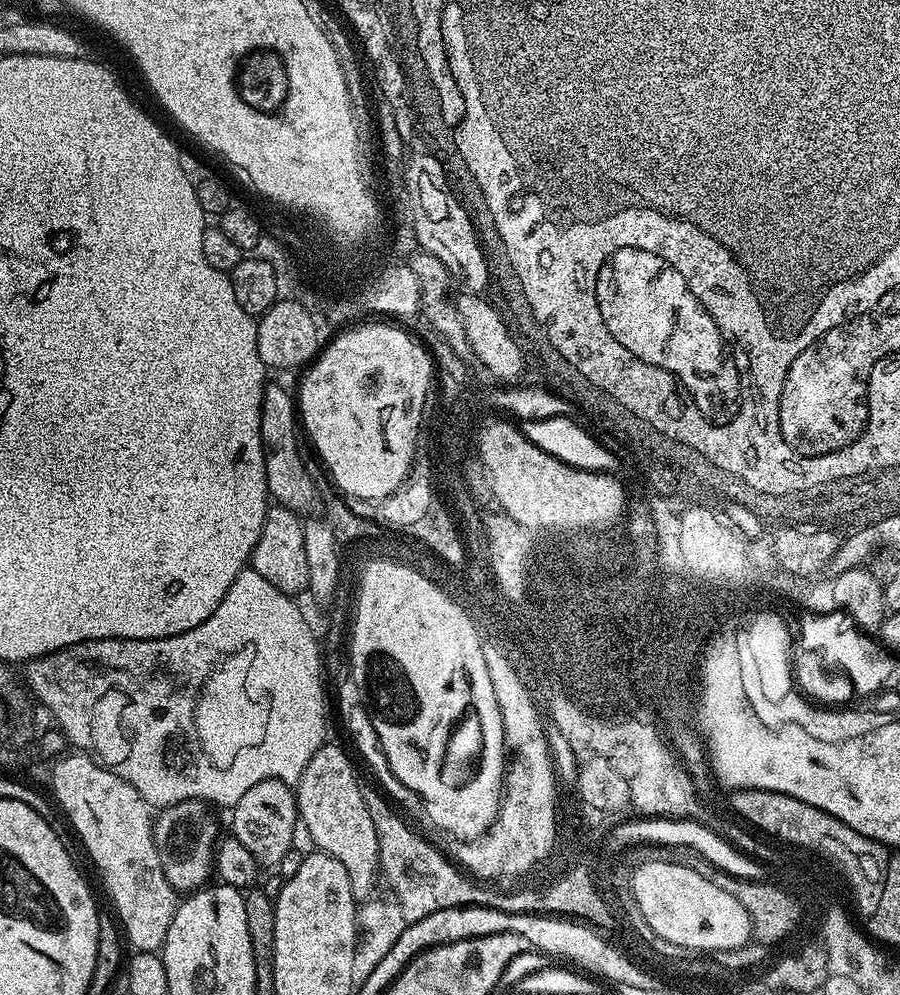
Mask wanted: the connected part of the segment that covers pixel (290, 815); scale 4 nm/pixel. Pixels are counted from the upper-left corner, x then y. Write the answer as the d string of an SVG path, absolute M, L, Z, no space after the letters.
M263 780L258 786L250 786L242 798L230 809L232 816L231 835L250 852L256 863L280 864L291 853L296 839L296 794L293 785L284 784L281 780Z

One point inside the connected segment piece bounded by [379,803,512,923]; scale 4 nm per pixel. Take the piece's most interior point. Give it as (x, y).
(423, 880)

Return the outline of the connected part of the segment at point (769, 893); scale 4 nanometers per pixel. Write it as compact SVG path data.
M663 844L661 847L643 848L640 851L632 852L632 856L640 856L640 860L645 864L649 860L670 862L674 866L686 866L690 870L694 870L694 874L702 874L702 878L706 878L706 882L714 882L714 886L722 886L722 890L726 890L726 894L734 894L734 898L738 898L738 902L742 902L746 914L750 916L752 940L755 943L772 946L772 944L778 943L779 945L786 940L796 917L796 909L788 901L791 891L780 889L778 885L768 884L769 882L764 880L743 880L737 876L731 876L729 872L724 872L713 861L698 855L692 848L686 846Z

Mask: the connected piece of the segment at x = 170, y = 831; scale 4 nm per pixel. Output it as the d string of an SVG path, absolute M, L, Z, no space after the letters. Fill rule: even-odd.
M187 800L170 805L155 817L156 848L160 851L160 861L166 878L177 893L195 892L197 888L209 883L208 875L213 875L213 853L218 833L216 834L216 820L208 812L211 812L209 805L204 801Z

